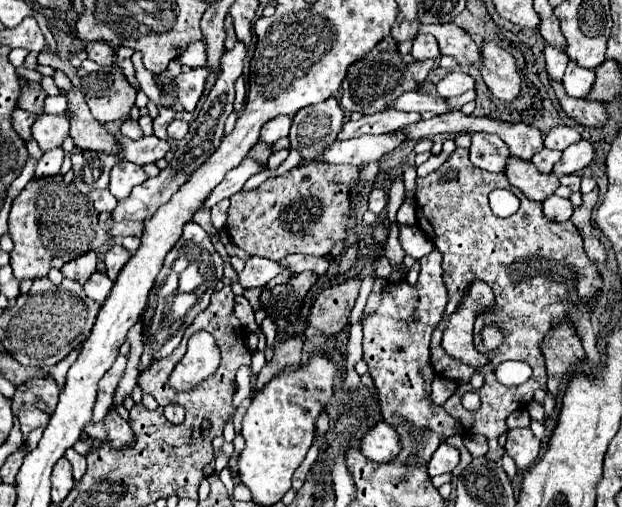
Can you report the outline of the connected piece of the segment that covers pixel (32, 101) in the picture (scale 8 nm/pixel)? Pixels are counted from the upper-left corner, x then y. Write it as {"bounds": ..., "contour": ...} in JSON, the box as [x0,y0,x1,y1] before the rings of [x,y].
{"bounds":[18,79,46,113],"contour":[[[22,79],[20,81],[20,99],[18,99],[18,107],[24,109],[24,111],[30,111],[30,113],[42,113],[42,103],[46,99],[44,93],[40,93],[38,89],[38,83],[34,81],[28,81],[28,79]]]}

